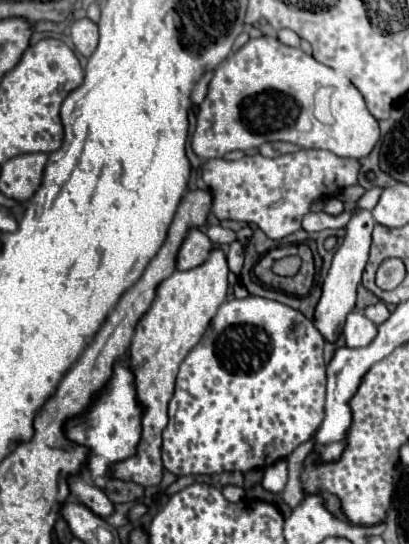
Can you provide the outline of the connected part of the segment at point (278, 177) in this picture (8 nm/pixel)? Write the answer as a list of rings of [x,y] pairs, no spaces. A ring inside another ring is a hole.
[[[301,149],[297,153],[279,155],[275,159],[267,159],[263,155],[245,155],[239,161],[225,161],[225,159],[207,159],[203,163],[203,181],[213,191],[213,215],[217,219],[235,219],[245,223],[257,223],[259,229],[269,239],[283,239],[297,229],[301,229],[301,219],[309,211],[313,199],[317,197],[331,197],[339,189],[355,185],[359,177],[359,161],[355,159],[341,159],[329,151],[321,149]]]

